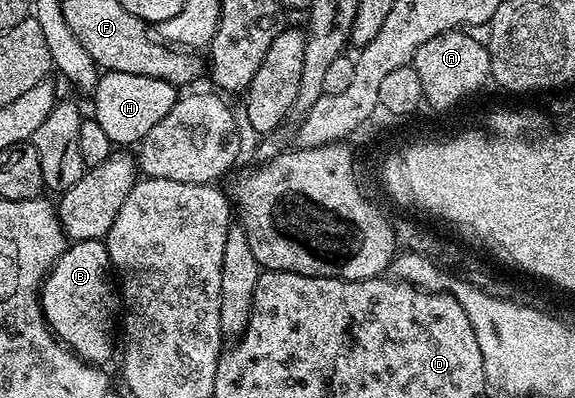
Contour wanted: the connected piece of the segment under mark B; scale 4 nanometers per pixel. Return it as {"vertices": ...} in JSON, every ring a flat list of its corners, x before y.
{"vertices":[[91,238,85,242,73,241,71,245,65,249,64,254,59,258,48,272,48,277,44,279,43,287,40,291,40,306,44,309,44,319,48,322,49,326,52,327,53,334,68,347,76,353,79,358,83,358,86,362,91,362,93,364,105,364,112,358,112,294,114,298,114,290,108,287,108,274,110,278,110,263,108,260,108,248,103,241]]}

